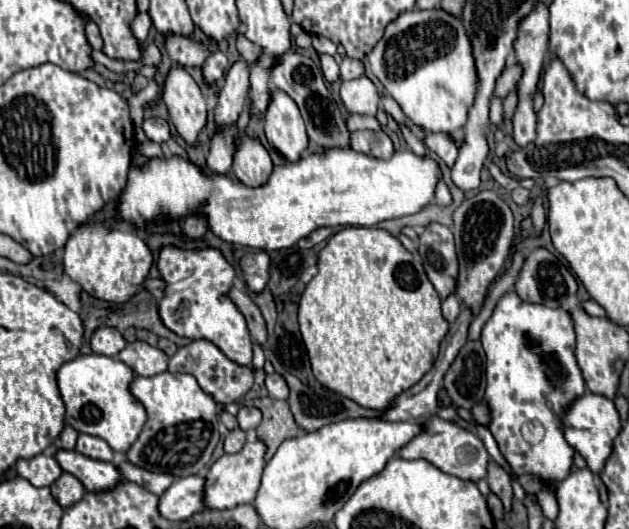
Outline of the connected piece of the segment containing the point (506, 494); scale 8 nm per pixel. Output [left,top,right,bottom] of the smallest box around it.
[486,461,512,511]

